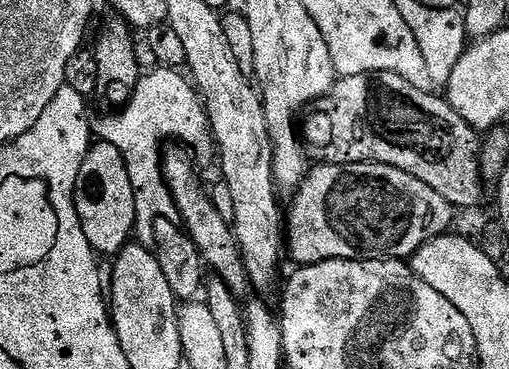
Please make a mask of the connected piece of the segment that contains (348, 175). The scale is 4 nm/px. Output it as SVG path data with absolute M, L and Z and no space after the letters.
M318 163L316 166L310 167L309 175L297 189L292 200L293 205L287 208L287 252L288 255L290 252L298 260L296 263L301 266L318 264L324 260L405 260L412 257L413 253L420 250L428 240L446 235L452 229L449 227L452 226L453 215L455 215L453 205L447 202L447 198L443 198L443 194L435 194L435 190L431 190L431 186L427 186L427 182L419 182L419 178L415 178L403 170L395 170L395 166L386 164Z

